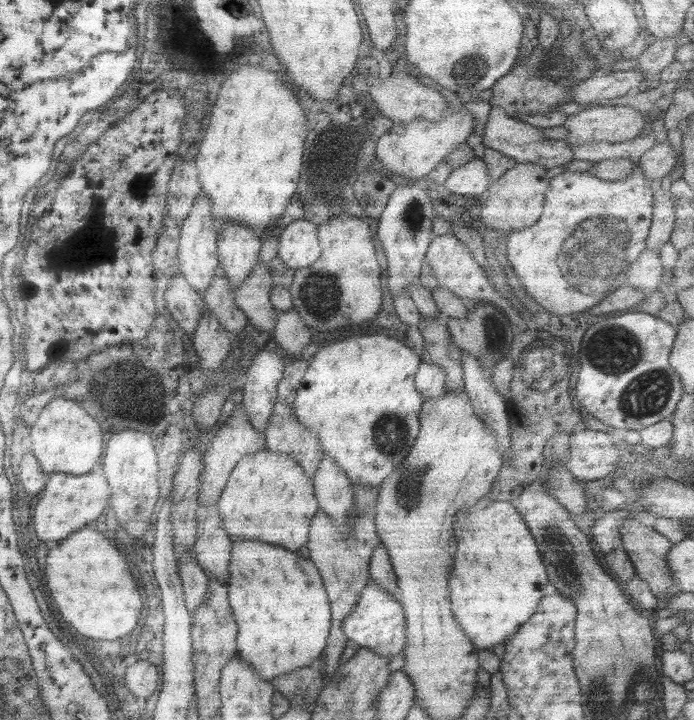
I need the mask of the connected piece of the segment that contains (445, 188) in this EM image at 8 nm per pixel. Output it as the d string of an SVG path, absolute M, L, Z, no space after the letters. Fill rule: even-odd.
M471 159L469 162L453 169L446 177L443 184L437 191L444 196L454 192L463 196L480 198L489 181L487 180L487 168L481 159Z

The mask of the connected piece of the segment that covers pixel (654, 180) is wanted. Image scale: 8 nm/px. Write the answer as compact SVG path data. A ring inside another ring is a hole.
M654 143L645 150L637 162L645 179L651 184L663 185L669 172L674 168L677 152L667 143Z

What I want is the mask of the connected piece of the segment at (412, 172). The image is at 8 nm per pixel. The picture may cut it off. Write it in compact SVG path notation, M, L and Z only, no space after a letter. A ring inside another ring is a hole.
M461 106L457 109L447 107L447 111L441 113L435 121L413 119L408 123L399 123L389 128L377 144L375 144L375 158L381 162L381 168L385 174L395 174L401 178L423 178L435 168L455 146L464 142L469 134L473 133L473 117L469 111ZM389 170L389 172L387 172Z

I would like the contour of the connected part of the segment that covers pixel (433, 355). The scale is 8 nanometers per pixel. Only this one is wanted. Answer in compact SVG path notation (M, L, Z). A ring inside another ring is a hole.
M437 317L420 319L417 328L423 336L423 346L429 355L429 362L443 369L444 390L463 389L459 349L451 343L449 331Z

